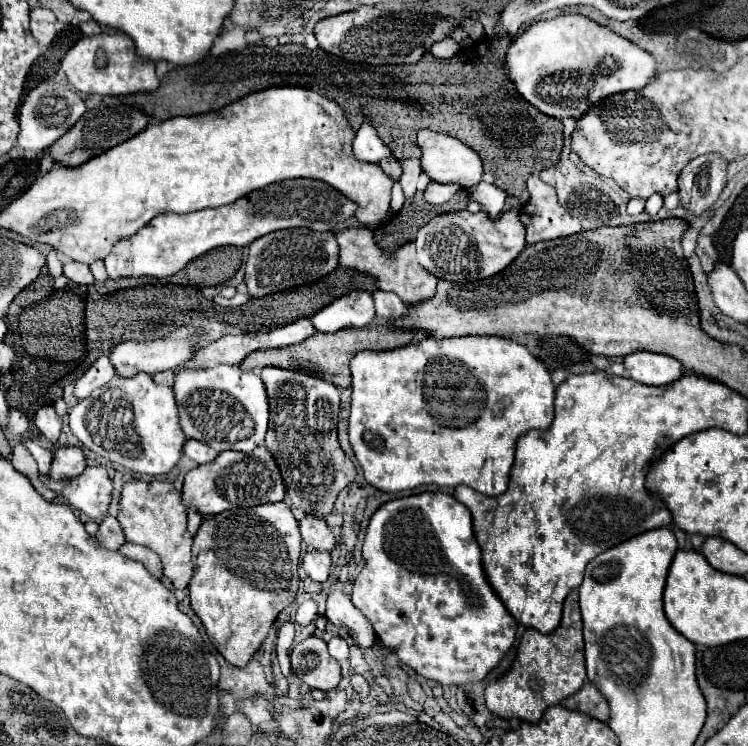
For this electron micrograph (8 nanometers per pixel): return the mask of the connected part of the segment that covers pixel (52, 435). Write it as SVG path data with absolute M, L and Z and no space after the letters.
M42 406L34 416L34 424L50 444L58 442L58 434L60 434L60 428L62 428L62 418L56 414L54 406Z

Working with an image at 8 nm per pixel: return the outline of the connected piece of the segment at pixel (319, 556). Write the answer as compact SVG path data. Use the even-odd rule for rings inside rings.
M308 550L302 556L302 570L306 572L308 578L312 578L316 582L326 582L328 572L330 572L330 554L318 552L318 550Z

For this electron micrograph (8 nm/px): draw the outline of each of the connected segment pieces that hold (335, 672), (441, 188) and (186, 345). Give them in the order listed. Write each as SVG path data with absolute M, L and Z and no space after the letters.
M310 636L304 642L296 644L290 654L292 670L296 676L302 678L310 688L318 688L330 692L338 686L342 674L340 664L328 654L326 642Z
M430 182L428 188L424 190L424 198L426 198L430 204L444 204L444 202L448 202L458 190L460 190L460 186L456 186L456 184Z
M146 340L146 342L122 342L112 348L108 360L118 378L130 378L140 372L156 374L162 370L174 370L186 358L194 354L196 346L190 340Z

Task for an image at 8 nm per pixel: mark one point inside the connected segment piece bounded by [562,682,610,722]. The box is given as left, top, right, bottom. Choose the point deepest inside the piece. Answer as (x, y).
(587, 699)

